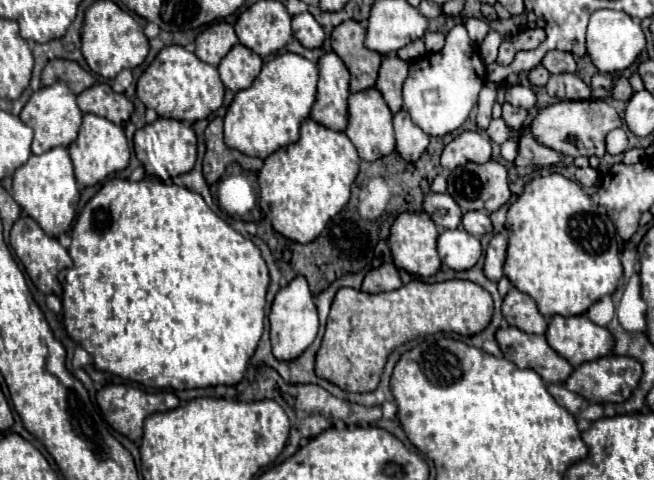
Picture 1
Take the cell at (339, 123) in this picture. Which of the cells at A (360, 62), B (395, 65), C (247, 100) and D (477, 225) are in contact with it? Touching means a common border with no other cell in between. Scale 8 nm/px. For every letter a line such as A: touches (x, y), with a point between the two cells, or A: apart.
A: touches (345, 67)
B: apart
C: touches (315, 90)
D: apart

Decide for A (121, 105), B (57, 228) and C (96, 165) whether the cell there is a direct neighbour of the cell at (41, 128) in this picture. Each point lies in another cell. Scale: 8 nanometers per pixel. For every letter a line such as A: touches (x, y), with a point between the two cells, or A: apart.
A: touches (78, 105)
B: touches (50, 149)
C: touches (77, 132)

